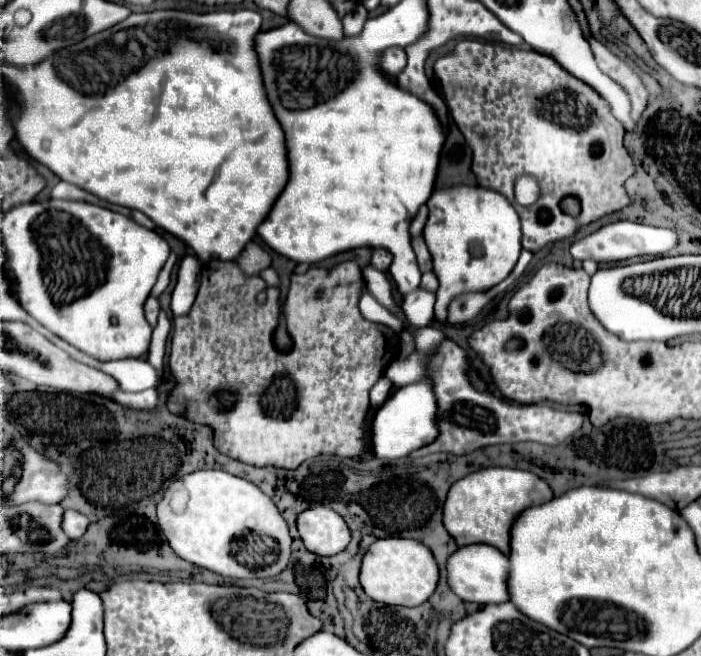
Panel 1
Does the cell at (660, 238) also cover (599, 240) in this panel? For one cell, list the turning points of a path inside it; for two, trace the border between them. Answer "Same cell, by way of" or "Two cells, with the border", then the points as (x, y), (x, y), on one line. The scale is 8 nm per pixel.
Same cell, by way of (600, 238)

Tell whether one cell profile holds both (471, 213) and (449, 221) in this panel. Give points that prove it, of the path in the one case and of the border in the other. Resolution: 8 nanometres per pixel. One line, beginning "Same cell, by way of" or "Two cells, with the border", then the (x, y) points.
Same cell, by way of (462, 218)

